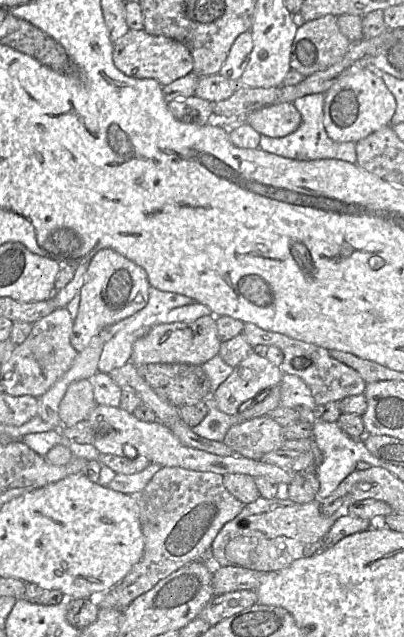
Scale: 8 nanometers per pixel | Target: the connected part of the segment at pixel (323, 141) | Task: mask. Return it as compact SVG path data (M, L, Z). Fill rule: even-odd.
M324 93L309 94L296 99L292 103L302 116L302 122L299 128L293 133L280 138L260 135L259 148L269 153L296 160L332 158L356 163L357 156L355 142L336 142L328 136L323 123L324 102Z

